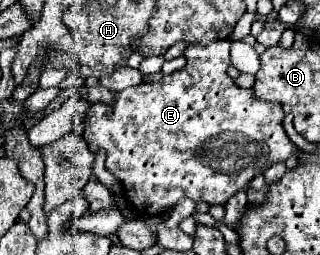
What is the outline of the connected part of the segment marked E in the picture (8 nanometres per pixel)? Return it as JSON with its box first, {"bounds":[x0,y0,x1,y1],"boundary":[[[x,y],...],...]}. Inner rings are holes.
{"bounds":[79,40,301,216],"boundary":[[[225,40],[225,42],[211,42],[211,44],[189,44],[189,48],[185,50],[185,58],[187,58],[187,66],[183,70],[177,70],[169,76],[163,76],[159,82],[141,82],[137,86],[131,86],[131,88],[125,88],[125,90],[119,90],[113,94],[113,102],[111,104],[101,104],[101,102],[95,102],[89,106],[89,110],[79,116],[79,120],[83,122],[85,126],[85,132],[83,132],[83,138],[87,140],[87,144],[93,144],[93,146],[101,146],[105,148],[107,152],[107,160],[105,160],[105,168],[121,180],[123,188],[125,188],[125,196],[127,200],[131,202],[131,206],[141,214],[141,216],[155,216],[155,214],[165,214],[167,210],[171,210],[177,200],[189,196],[191,200],[195,202],[201,202],[205,200],[207,204],[225,204],[235,192],[243,190],[257,174],[263,174],[271,164],[275,162],[281,162],[281,160],[287,160],[289,154],[301,154],[293,144],[291,140],[287,138],[283,126],[281,126],[281,120],[285,116],[281,104],[271,104],[271,102],[257,102],[253,98],[253,92],[251,90],[243,90],[239,86],[235,86],[235,80],[227,76],[227,68],[229,68],[229,46],[231,42]]]}

